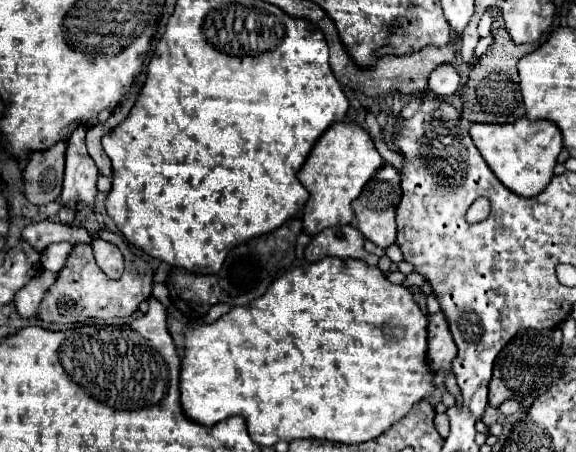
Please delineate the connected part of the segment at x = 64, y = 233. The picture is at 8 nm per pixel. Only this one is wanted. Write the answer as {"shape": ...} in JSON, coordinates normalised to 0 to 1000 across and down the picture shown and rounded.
{"shape":[[[71,487],[43,500],[36,509],[36,527],[47,540],[57,540],[64,558],[75,558],[89,535],[158,535],[158,518],[148,504],[134,500],[116,500],[106,491],[89,491],[89,487]]]}

